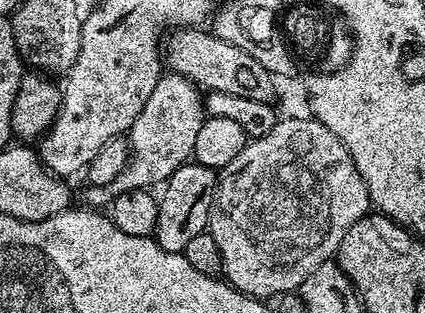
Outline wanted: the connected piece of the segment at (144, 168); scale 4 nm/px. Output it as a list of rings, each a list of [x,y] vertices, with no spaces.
[[[173,72],[163,73],[156,84],[152,96],[148,96],[144,108],[140,108],[140,116],[130,125],[128,141],[130,157],[124,172],[112,180],[107,186],[87,185],[82,198],[87,207],[106,208],[120,192],[129,190],[150,190],[165,183],[167,178],[176,172],[176,168],[185,166],[191,161],[196,148],[196,135],[200,132],[204,121],[204,94],[184,76]]]

